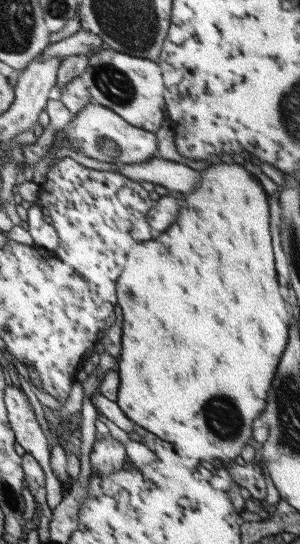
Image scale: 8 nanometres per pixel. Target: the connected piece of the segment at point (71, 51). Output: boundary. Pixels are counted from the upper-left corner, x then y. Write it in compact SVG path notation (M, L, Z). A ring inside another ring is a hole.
M81 29L58 43L52 43L41 55L44 55L44 60L64 60L70 55L86 55L89 51L96 51L102 43L98 36Z

